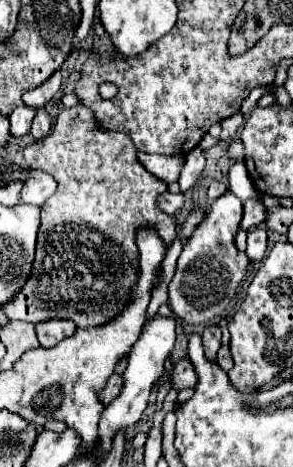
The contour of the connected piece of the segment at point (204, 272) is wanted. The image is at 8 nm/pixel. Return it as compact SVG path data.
M224 193L222 197L212 201L206 219L194 229L192 237L186 241L178 257L176 275L168 285L170 307L174 315L178 315L184 323L214 323L218 317L224 315L228 303L236 295L250 265L250 259L234 245L238 221L242 221L242 201L234 193Z

